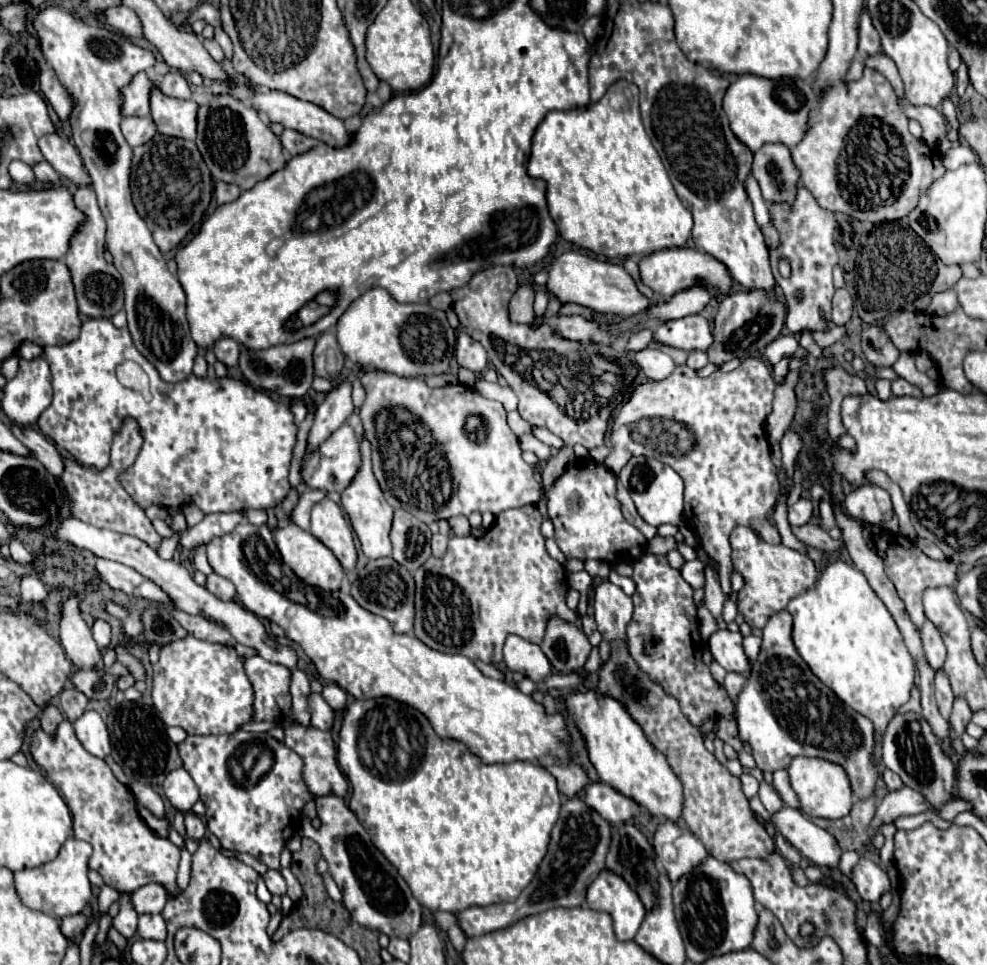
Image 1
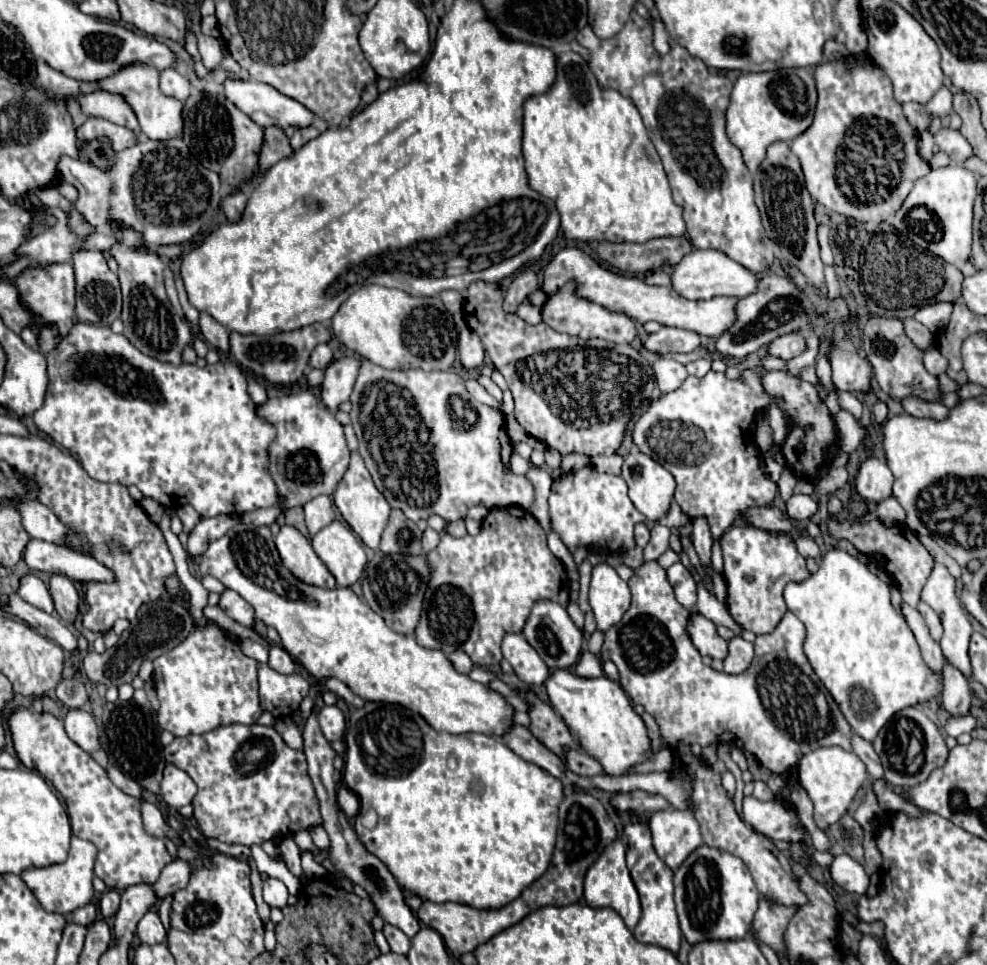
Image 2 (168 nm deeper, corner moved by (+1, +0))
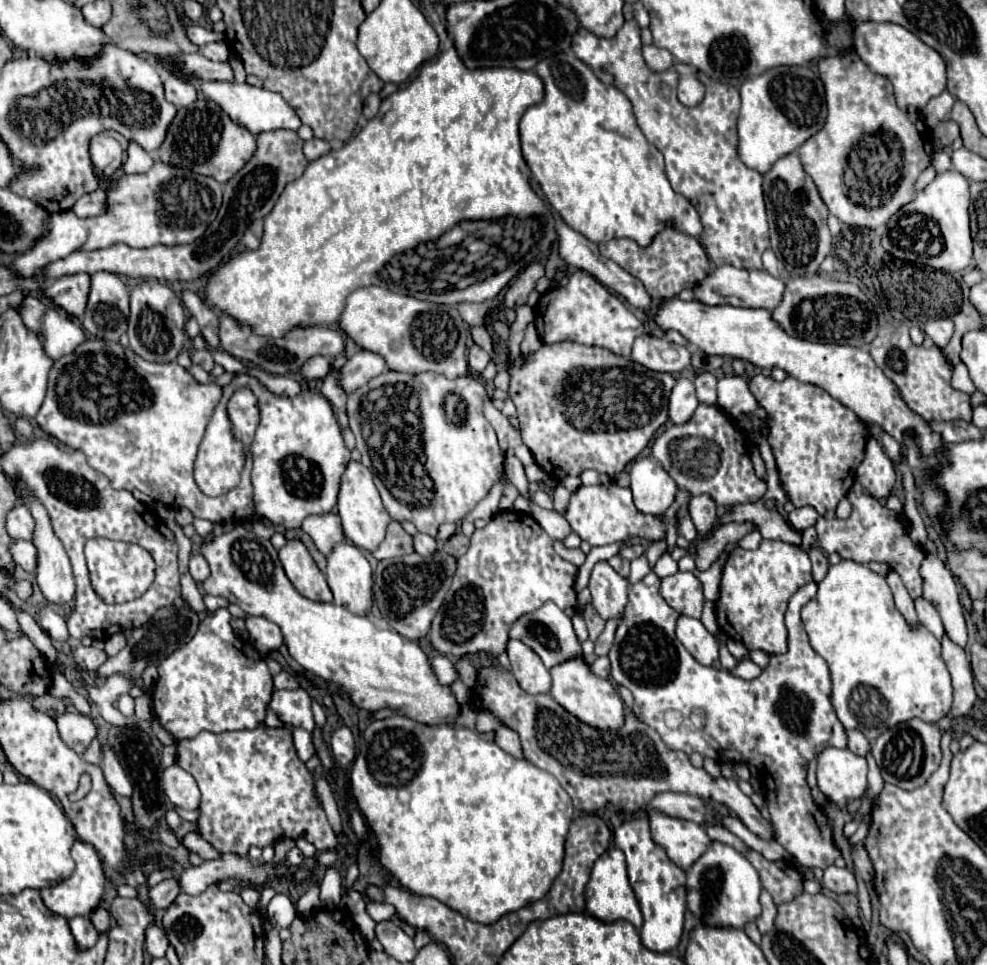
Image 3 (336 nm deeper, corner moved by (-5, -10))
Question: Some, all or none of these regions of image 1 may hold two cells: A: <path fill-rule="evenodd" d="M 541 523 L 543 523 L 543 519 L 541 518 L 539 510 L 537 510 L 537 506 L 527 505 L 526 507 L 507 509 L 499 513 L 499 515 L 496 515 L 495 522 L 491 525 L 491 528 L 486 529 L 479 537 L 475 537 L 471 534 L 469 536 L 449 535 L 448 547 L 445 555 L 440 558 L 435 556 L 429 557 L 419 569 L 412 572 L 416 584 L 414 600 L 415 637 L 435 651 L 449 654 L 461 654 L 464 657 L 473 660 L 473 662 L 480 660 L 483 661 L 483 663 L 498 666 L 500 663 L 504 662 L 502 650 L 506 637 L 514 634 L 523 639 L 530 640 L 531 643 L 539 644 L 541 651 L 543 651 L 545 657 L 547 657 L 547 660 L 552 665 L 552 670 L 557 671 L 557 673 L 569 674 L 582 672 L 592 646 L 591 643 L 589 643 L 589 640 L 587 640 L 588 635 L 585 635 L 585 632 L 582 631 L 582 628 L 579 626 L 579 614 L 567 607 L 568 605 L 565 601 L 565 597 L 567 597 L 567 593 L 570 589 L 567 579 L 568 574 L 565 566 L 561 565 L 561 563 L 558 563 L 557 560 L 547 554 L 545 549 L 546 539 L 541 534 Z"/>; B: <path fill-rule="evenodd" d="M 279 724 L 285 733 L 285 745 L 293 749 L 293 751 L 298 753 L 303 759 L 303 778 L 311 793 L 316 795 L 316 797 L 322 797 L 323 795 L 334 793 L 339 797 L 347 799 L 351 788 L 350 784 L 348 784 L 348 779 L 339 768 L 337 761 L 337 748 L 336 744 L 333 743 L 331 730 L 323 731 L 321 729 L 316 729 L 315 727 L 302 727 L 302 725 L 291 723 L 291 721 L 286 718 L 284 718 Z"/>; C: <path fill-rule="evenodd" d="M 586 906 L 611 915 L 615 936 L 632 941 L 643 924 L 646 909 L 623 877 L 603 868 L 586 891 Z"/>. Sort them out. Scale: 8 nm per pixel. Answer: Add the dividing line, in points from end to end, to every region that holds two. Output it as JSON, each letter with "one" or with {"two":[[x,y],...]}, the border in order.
{"A":{"two":[[578,623],[565,620],[558,615],[552,615],[546,621],[540,643]]},"B":"one","C":"one"}

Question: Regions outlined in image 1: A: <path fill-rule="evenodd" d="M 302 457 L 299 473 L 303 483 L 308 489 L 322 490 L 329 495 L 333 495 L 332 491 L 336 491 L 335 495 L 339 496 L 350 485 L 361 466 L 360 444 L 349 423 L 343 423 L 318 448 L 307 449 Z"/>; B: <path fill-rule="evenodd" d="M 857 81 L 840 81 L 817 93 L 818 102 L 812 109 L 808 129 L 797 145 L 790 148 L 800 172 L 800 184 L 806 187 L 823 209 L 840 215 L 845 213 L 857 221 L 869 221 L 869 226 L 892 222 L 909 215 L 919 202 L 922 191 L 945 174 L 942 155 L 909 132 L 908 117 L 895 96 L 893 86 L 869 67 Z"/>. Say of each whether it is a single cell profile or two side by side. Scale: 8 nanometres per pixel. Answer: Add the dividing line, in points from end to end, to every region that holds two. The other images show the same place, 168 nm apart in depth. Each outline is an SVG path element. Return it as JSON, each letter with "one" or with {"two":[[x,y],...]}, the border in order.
{"A":"one","B":"one"}

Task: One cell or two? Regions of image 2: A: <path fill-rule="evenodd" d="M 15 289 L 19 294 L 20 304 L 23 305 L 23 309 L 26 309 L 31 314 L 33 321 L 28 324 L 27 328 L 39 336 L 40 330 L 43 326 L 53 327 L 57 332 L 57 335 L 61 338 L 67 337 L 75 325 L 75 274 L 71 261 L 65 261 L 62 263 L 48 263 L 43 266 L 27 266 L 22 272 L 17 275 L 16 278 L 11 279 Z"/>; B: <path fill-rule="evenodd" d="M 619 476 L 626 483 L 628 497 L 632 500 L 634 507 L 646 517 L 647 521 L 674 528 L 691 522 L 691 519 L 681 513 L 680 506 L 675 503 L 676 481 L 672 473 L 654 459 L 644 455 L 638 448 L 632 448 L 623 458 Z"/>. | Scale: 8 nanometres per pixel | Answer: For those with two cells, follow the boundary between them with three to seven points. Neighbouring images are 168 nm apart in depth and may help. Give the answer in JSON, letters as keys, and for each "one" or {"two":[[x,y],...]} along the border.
{"A":"one","B":{"two":[[674,500],[671,502],[668,512],[655,522]]}}

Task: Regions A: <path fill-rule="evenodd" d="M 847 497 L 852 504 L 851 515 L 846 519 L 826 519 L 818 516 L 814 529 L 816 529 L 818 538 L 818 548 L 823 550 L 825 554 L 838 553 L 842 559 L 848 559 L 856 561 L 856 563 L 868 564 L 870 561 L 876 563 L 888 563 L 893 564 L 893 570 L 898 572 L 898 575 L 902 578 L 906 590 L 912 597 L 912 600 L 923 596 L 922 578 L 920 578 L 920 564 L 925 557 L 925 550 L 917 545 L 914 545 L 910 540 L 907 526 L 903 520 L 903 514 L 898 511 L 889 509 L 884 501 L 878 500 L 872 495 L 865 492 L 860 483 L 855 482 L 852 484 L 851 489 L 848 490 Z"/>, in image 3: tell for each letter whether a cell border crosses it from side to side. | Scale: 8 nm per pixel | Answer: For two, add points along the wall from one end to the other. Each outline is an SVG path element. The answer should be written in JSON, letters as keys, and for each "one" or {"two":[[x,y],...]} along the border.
{"A":"one"}

